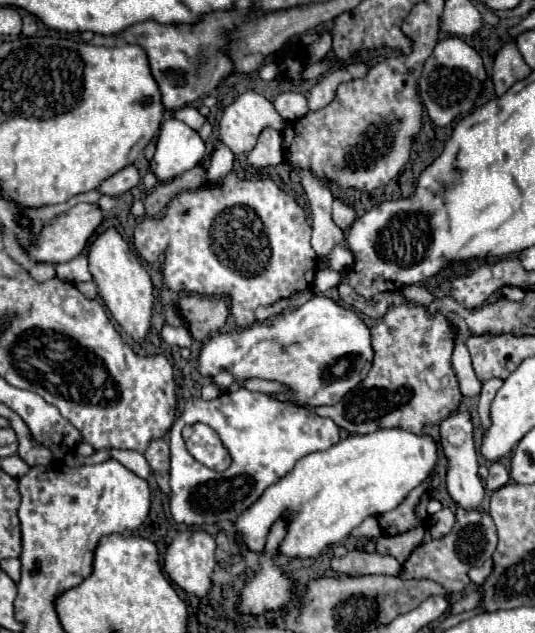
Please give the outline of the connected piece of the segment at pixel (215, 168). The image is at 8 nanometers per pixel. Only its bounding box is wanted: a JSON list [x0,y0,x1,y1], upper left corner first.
[207,140,233,184]

